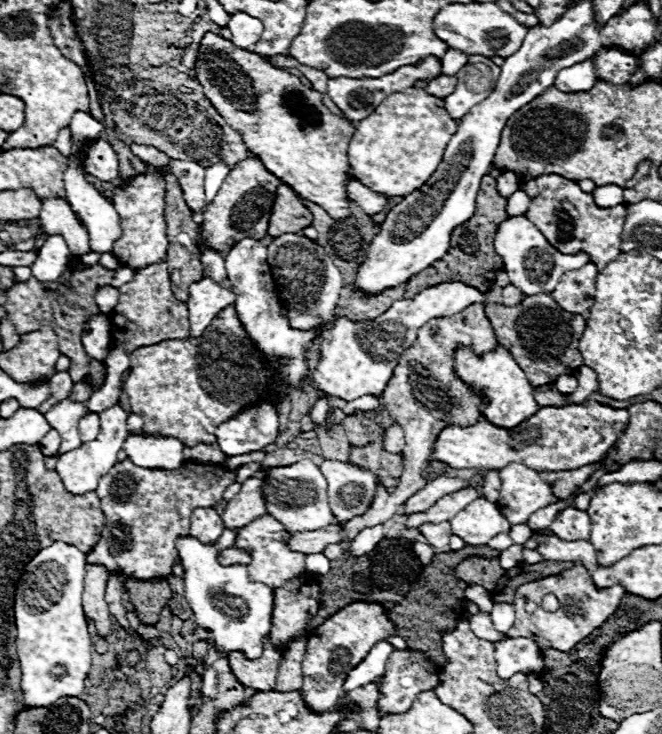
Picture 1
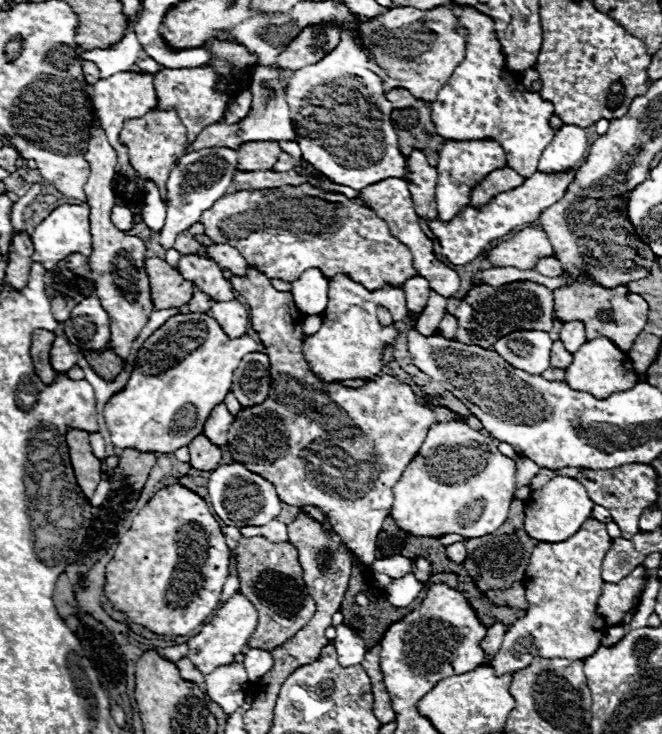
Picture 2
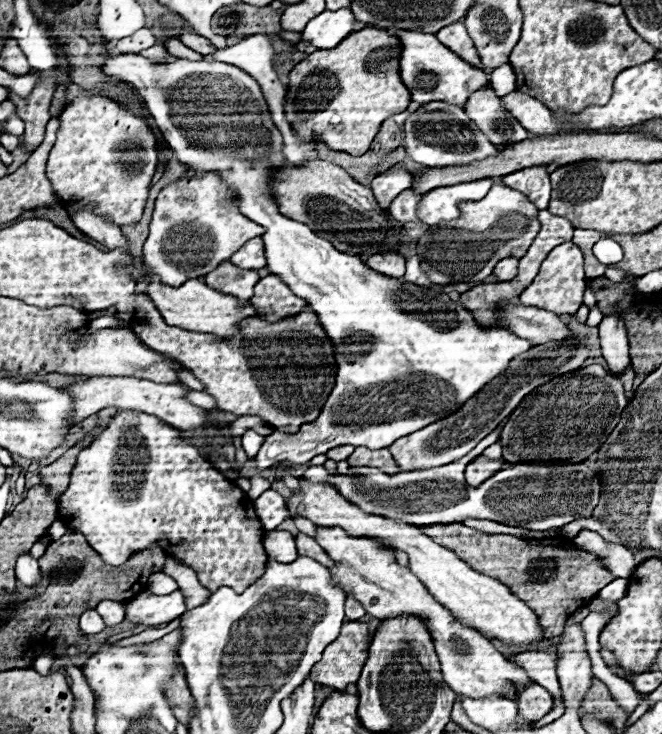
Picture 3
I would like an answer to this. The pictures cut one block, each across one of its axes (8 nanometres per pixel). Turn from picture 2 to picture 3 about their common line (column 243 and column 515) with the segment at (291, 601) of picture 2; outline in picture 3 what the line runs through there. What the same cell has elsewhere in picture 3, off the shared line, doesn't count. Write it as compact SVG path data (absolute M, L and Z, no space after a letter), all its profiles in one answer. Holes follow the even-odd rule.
M464 524L426 526L424 534L436 544L456 552L470 568L502 580L512 594L524 600L540 618L544 634L560 636L566 618L578 608L586 606L606 584L614 580L612 572L604 566L604 560L592 552L572 550L562 544L564 538L522 540L508 534L484 534Z

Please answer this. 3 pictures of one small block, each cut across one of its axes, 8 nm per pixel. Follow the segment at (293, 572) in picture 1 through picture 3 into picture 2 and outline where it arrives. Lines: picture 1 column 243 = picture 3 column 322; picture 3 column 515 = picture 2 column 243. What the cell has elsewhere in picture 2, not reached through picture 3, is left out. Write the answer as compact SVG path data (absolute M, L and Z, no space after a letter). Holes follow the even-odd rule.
M240 662L218 666L204 678L204 690L212 702L216 702L226 714L234 712L246 698L250 688L246 668Z

